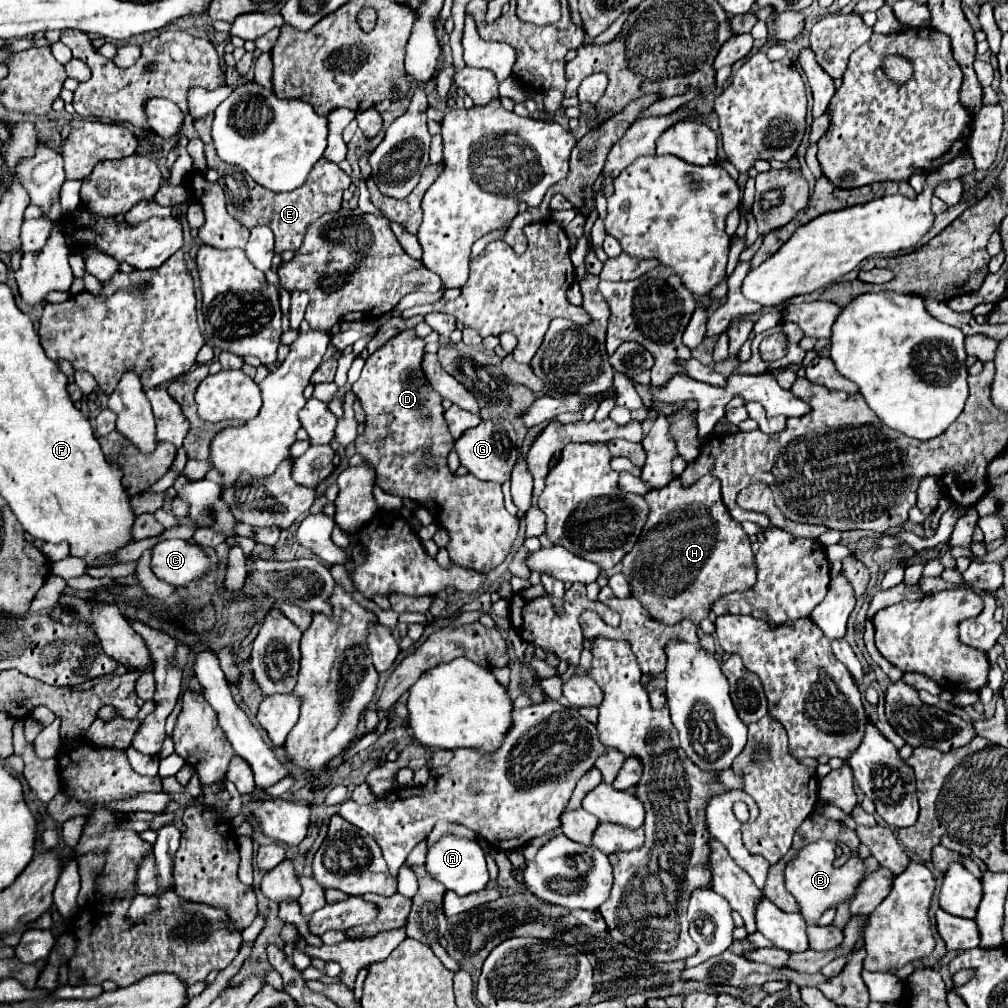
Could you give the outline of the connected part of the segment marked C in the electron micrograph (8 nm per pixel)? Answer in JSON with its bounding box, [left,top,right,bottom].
[150,540,210,586]

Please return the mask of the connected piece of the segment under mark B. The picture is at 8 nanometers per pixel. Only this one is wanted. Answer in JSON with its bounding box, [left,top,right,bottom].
[786,840,864,924]

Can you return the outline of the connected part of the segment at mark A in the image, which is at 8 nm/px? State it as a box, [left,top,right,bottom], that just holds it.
[426,836,490,896]

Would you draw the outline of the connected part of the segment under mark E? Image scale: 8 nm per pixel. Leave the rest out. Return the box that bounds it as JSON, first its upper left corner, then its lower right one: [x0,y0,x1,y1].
[194,114,350,254]

